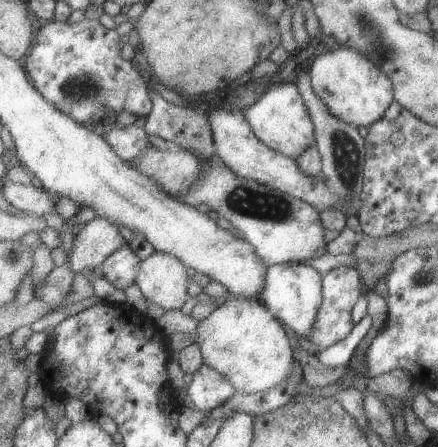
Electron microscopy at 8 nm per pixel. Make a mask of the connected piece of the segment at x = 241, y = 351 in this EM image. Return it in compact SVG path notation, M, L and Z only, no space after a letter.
M230 296L223 300L223 304L216 308L215 314L199 322L198 341L205 354L205 362L216 368L222 376L226 376L236 387L237 393L254 394L270 391L279 387L282 382L288 382L294 374L296 359L292 354L292 346L286 335L284 326L269 310L267 305L258 298L244 298L243 296Z

